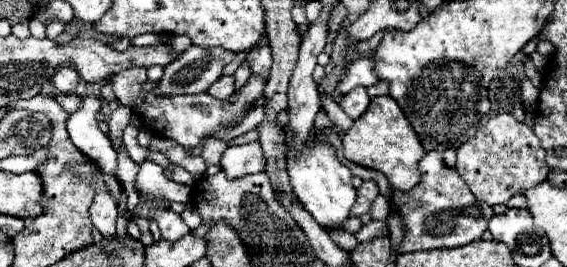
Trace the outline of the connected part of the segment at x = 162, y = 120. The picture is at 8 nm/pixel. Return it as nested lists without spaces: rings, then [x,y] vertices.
[[[127,67],[127,69],[123,69],[111,77],[111,87],[113,87],[115,97],[123,105],[137,111],[143,117],[145,125],[155,135],[169,137],[169,139],[177,141],[179,145],[183,145],[187,151],[191,151],[207,135],[213,135],[221,129],[237,127],[245,119],[245,115],[255,107],[253,103],[259,97],[263,97],[263,89],[265,89],[267,79],[263,79],[259,75],[251,75],[247,83],[235,95],[231,95],[229,99],[223,99],[223,101],[211,97],[209,93],[179,95],[179,97],[171,97],[171,99],[169,97],[155,97],[153,93],[145,93],[141,89],[141,83],[145,83],[145,69],[139,69],[139,67]]]

